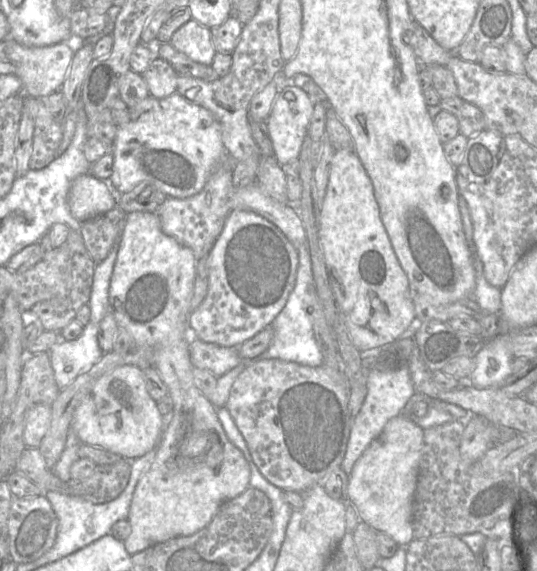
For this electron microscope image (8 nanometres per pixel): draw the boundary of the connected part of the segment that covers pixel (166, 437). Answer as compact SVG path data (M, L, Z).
M134 211L127 214L122 232L119 237L119 248L116 262L113 268L110 285L109 285L109 302L110 312L113 314L118 326L125 328L133 337L136 345L148 346L154 350L154 368L160 374L162 380L168 388L168 395L173 402L173 415L167 429L162 433L157 445L155 459L150 469L141 476L134 490L127 521L131 526L130 535L123 541L128 554L133 555L144 549L158 543L165 542L169 539L180 536L191 536L201 529L205 528L216 515L221 505L229 500L234 499L246 491L250 481L250 467L243 453L228 439L225 431L218 419L216 407L212 405L209 399L200 392L196 387L193 378L193 365L190 361L188 352L188 324L189 319L189 302L194 288L194 282L197 271L197 259L193 251L186 246L178 243L174 238L165 234L161 228L160 217L155 212Z

